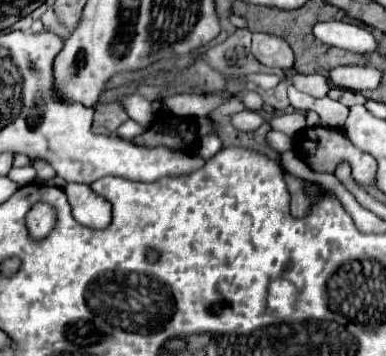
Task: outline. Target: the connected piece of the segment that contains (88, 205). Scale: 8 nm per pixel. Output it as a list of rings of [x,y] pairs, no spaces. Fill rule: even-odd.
[[[68,183],[64,187],[68,195],[68,203],[72,207],[74,219],[92,229],[104,229],[112,221],[112,203],[108,203],[102,195],[98,197],[92,187],[80,183]]]

